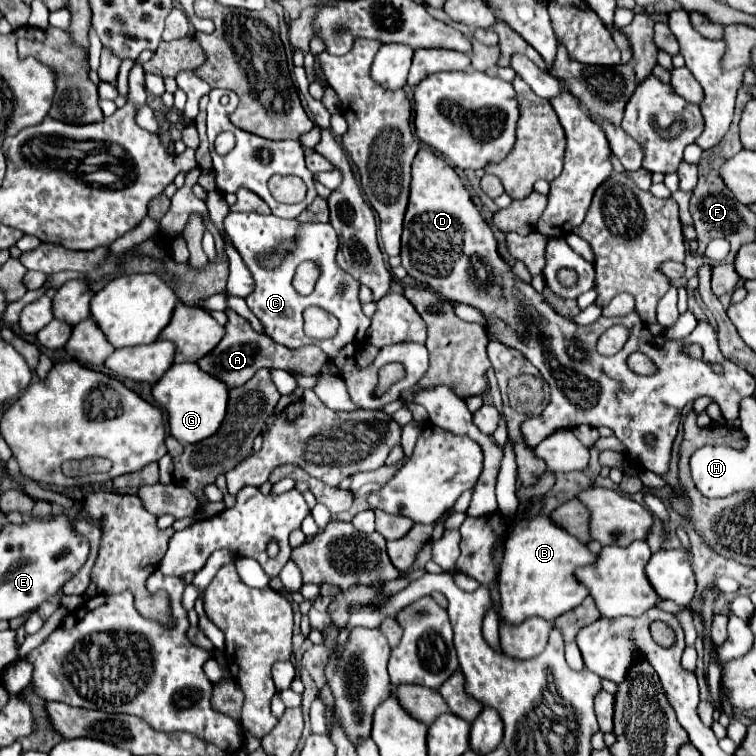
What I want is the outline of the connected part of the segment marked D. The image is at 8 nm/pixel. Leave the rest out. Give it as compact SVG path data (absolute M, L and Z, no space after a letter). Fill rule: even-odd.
M423 145L419 149L419 153L413 161L413 167L411 167L409 205L407 205L407 213L405 213L405 221L403 221L403 239L401 239L401 261L403 261L403 267L407 269L407 273L417 283L431 285L437 293L445 295L451 301L479 307L495 325L489 331L489 337L501 341L507 347L519 349L539 369L541 377L547 381L547 385L551 389L551 399L549 399L549 405L543 409L543 413L539 413L537 417L531 417L523 423L523 435L525 435L525 443L529 447L535 447L547 435L551 435L559 429L569 429L569 427L583 425L583 423L591 425L591 427L605 425L605 427L613 429L615 437L625 445L629 459L637 461L647 471L665 475L669 471L671 447L677 437L681 409L689 401L695 401L697 397L703 397L703 395L713 397L719 403L723 417L735 419L735 417L739 417L739 401L743 397L749 397L755 393L755 379L747 371L743 371L741 367L737 367L735 363L731 363L729 359L723 357L723 353L717 347L715 331L707 321L699 321L695 331L689 337L685 337L683 341L673 341L673 339L665 339L663 335L657 335L657 337L651 335L647 325L637 317L635 311L625 317L600 316L593 325L587 325L587 327L577 327L571 319L557 315L543 301L543 297L533 291L531 285L521 283L521 281L517 283L511 269L499 257L497 241L495 241L489 225L483 221L481 213L473 205L459 175L453 171L451 165L447 165L447 161L443 157L435 155L435 151L427 145ZM615 324L627 327L629 339L619 353L612 357L603 357L595 351L595 343L605 329L609 329ZM691 343L697 343L703 347L705 359L693 359L683 353L683 347L691 345ZM633 351L645 353L657 365L657 373L655 375L633 373L627 364L627 358ZM711 365L721 365L723 373L721 375L715 373L711 369ZM645 433L653 433L657 437L657 443L653 447L647 447L643 443Z

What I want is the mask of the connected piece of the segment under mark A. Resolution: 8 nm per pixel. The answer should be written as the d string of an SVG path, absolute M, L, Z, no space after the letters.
M225 309L225 315L227 315L227 325L225 325L223 339L219 341L219 345L211 353L207 353L203 359L199 359L197 365L205 373L215 375L215 379L223 379L223 383L227 383L229 389L245 385L263 367L267 367L267 369L285 369L285 371L293 369L293 371L299 371L303 375L315 375L315 373L321 371L323 363L327 361L325 353L317 345L307 345L307 347L291 351L283 345L277 345L267 335L261 335L261 333L253 331L249 321L245 317L241 317L239 313L235 313L231 309Z

